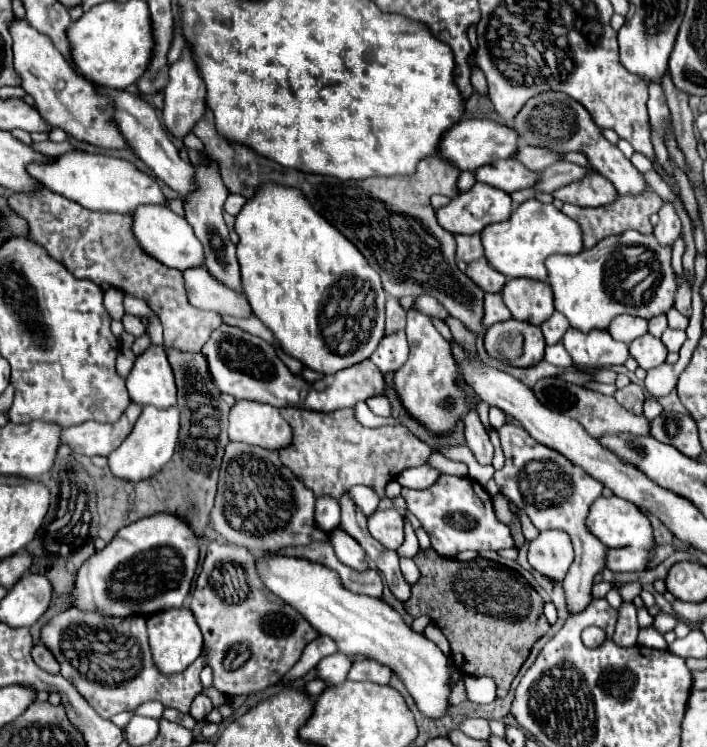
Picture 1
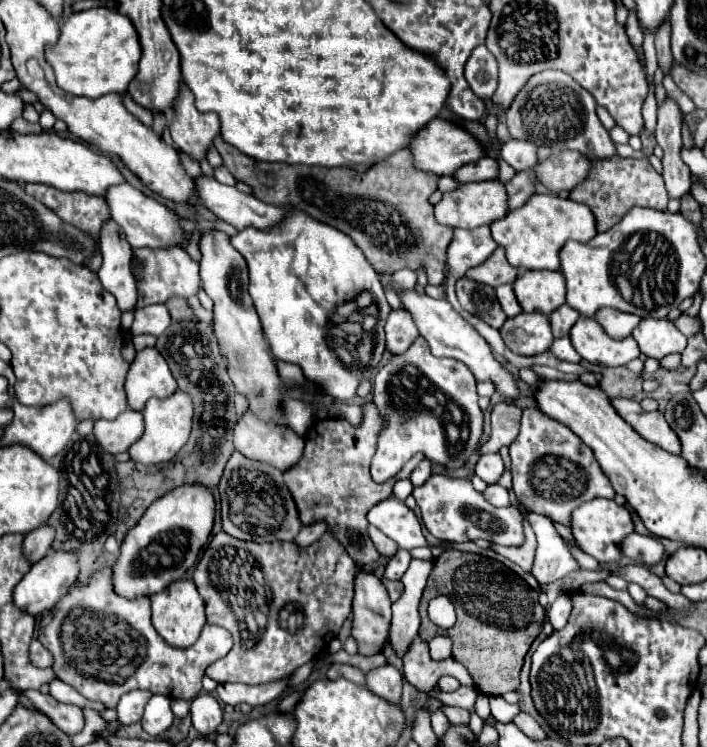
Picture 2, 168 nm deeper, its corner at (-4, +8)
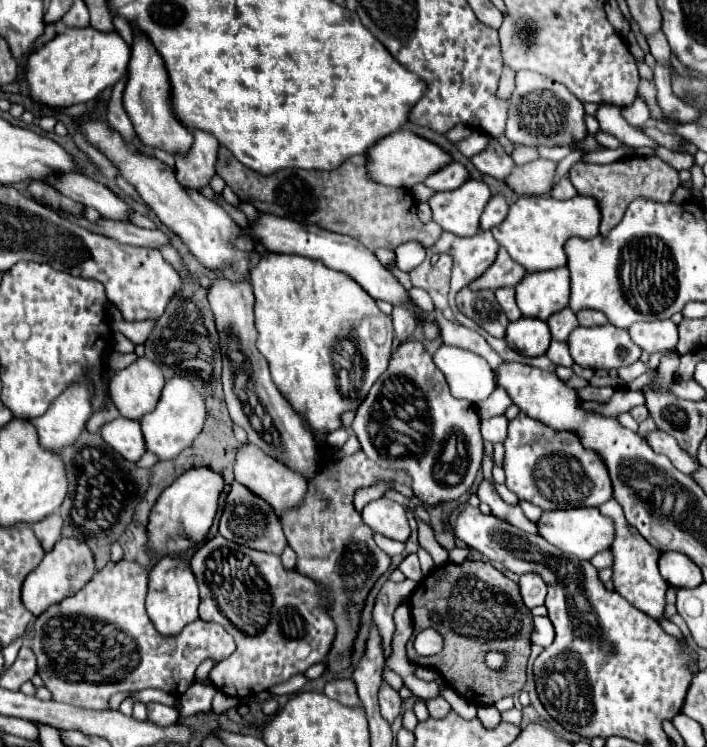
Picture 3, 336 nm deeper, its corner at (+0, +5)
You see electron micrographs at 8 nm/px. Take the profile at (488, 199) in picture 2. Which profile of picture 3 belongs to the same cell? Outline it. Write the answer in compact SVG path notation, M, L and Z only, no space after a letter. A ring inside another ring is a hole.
M466 180L456 190L434 192L428 200L432 210L432 220L456 236L474 236L478 234L480 214L490 200L490 190L480 180Z

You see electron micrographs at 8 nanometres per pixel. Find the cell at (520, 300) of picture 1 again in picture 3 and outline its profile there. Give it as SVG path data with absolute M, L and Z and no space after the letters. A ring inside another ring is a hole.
M566 266L526 274L516 286L516 302L522 316L548 320L554 312L568 306L570 272Z

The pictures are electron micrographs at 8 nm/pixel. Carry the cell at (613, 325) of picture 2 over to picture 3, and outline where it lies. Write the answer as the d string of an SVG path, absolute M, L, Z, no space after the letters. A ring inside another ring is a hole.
M580 310L580 312L576 312L576 318L578 318L580 326L602 326L608 322L606 316L596 310Z

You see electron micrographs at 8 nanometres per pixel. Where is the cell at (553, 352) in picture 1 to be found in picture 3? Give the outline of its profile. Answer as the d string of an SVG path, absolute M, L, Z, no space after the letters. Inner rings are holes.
M552 340L546 356L548 356L554 364L562 364L562 366L572 366L572 364L574 364L574 360L572 360L572 356L570 356L570 352L568 352L568 344L566 344L566 342L556 342L556 340Z

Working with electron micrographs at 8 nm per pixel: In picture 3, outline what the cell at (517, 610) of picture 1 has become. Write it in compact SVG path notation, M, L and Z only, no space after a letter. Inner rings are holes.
M466 560L464 564L454 564L448 562L444 566L434 568L412 592L410 596L410 612L412 612L412 624L414 624L414 634L424 630L424 628L434 628L440 632L440 636L444 638L444 648L440 654L436 656L428 656L422 658L414 652L412 648L412 640L408 642L408 658L412 664L416 666L428 666L438 670L438 674L444 678L444 682L454 688L462 698L466 698L468 702L476 704L476 706L488 706L488 704L496 704L498 700L502 700L504 696L516 696L516 692L522 690L524 682L526 682L526 662L530 656L530 634L532 634L532 614L526 610L526 606L522 604L520 598L520 590L518 584L510 584L510 578L506 578L502 572L498 572L490 562L476 562L476 560ZM436 612L440 616L440 622L432 622L430 614ZM490 650L502 650L508 654L508 674L510 680L498 680L498 674L492 672L486 662L484 662L484 654Z

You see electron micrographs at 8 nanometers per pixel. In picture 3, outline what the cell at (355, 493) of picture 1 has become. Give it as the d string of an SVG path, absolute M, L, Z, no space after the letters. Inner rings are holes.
M218 534L194 552L190 564L200 586L200 618L222 624L234 636L238 646L230 660L220 660L210 672L210 680L220 692L234 698L248 698L252 692L262 692L294 674L304 674L312 664L326 658L336 628L324 608L324 590L296 570L284 570L278 556L234 544ZM302 644L308 644L310 652L304 660L298 660L296 650Z

